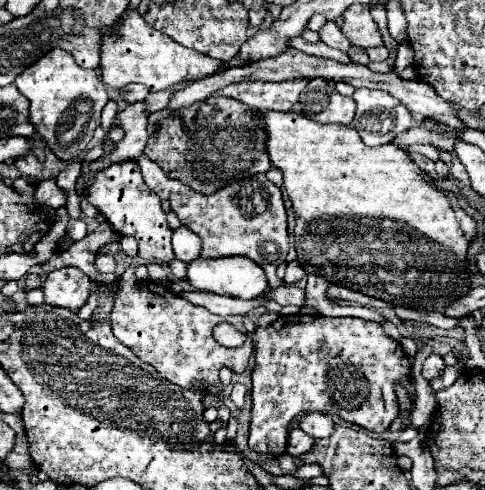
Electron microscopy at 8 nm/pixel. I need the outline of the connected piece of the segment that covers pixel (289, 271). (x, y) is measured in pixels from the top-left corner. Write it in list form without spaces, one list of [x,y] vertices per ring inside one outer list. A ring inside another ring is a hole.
[[[290,262],[288,266],[286,266],[286,274],[284,274],[284,282],[290,286],[290,284],[294,284],[294,282],[298,282],[298,280],[302,280],[306,276],[306,272],[302,270],[302,266],[298,264],[298,262]]]

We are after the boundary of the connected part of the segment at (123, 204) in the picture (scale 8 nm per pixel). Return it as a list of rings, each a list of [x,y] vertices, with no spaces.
[[[122,162],[112,164],[106,170],[100,170],[96,180],[90,186],[88,202],[104,214],[104,218],[112,224],[112,228],[122,236],[134,236],[138,240],[138,256],[144,260],[160,260],[160,262],[172,262],[174,252],[170,246],[172,230],[166,224],[166,214],[160,206],[160,198],[144,184],[140,166],[136,162]]]

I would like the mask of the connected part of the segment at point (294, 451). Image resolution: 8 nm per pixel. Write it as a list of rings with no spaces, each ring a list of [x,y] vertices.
[[[294,428],[290,434],[288,434],[288,448],[286,448],[286,454],[298,458],[302,456],[304,452],[308,452],[312,448],[312,442],[314,438],[308,436],[306,432],[302,432],[300,428]]]

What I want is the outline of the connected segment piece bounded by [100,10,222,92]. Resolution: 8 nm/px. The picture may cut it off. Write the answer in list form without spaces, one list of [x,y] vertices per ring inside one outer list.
[[[124,12],[120,16],[120,26],[116,30],[116,24],[100,28],[102,46],[100,46],[100,70],[102,80],[108,88],[124,88],[126,84],[138,82],[150,88],[150,92],[166,90],[182,80],[200,80],[220,68],[220,60],[212,60],[210,56],[204,56],[196,50],[184,48],[182,44],[174,42],[166,34],[154,30],[144,22],[144,18],[136,12]]]

